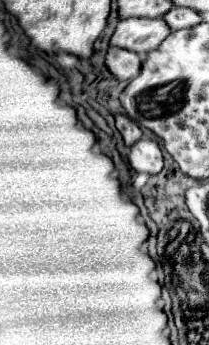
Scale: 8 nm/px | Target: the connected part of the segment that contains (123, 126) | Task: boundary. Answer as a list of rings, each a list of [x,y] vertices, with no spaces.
[[[114,115],[114,119],[116,119],[116,129],[122,133],[126,147],[134,145],[142,137],[142,129],[128,115]]]

